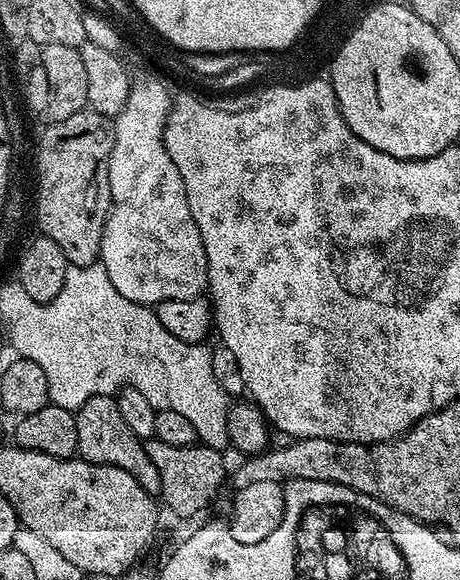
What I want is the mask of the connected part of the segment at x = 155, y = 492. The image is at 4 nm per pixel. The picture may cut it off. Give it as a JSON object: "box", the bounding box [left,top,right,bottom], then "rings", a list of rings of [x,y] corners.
{"box":[74,396,162,497],"rings":[[[93,396],[80,406],[74,417],[76,422],[77,455],[90,464],[107,464],[116,466],[120,470],[128,470],[149,496],[157,497],[162,491],[160,473],[148,458],[144,443],[128,428],[117,409],[114,396]]]}

